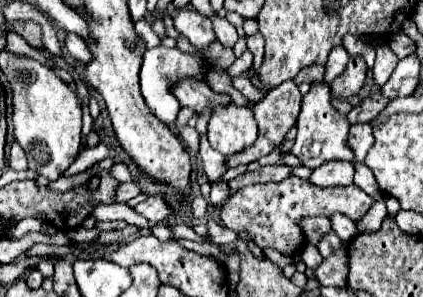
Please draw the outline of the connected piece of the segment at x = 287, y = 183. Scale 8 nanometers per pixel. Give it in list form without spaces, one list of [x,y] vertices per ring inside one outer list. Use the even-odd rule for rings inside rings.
[[[288,176],[282,182],[268,182],[268,184],[252,184],[246,188],[240,188],[236,194],[232,194],[222,210],[220,220],[226,228],[234,232],[248,232],[252,240],[260,248],[276,248],[278,252],[286,256],[294,256],[304,248],[304,232],[298,226],[298,220],[304,216],[332,216],[332,214],[344,214],[352,218],[354,222],[360,220],[368,208],[374,204],[374,198],[370,198],[366,192],[362,192],[358,186],[336,186],[336,188],[318,188],[312,186],[308,180]]]

